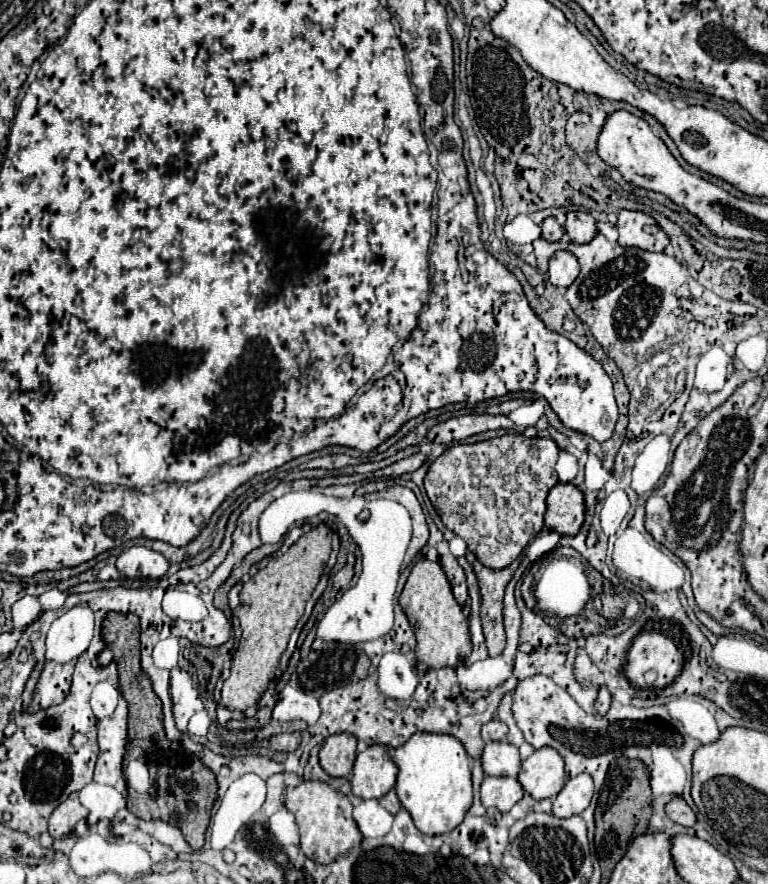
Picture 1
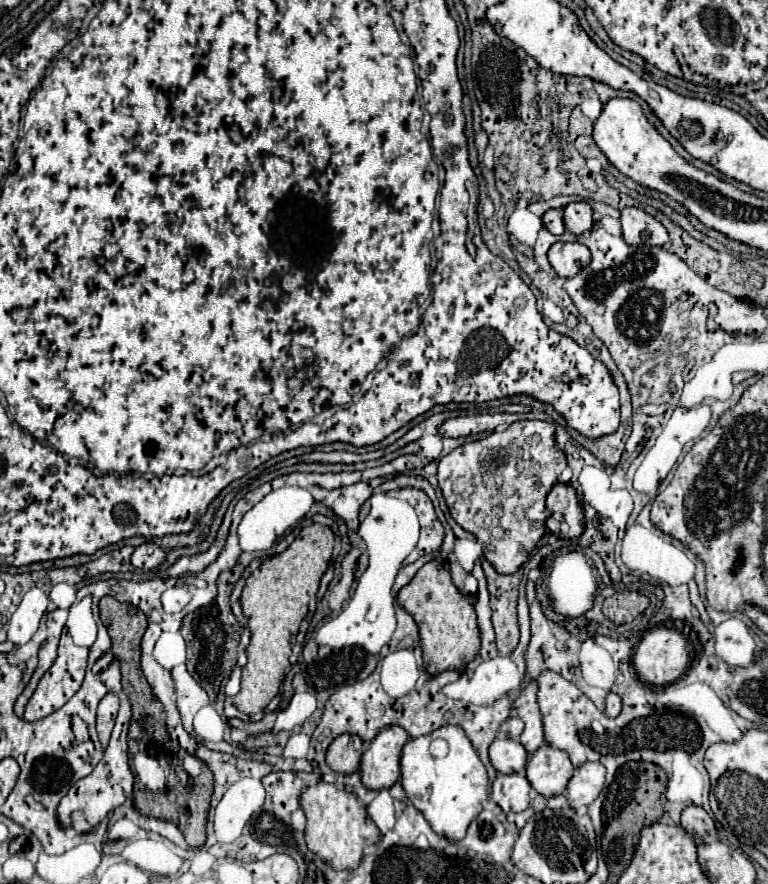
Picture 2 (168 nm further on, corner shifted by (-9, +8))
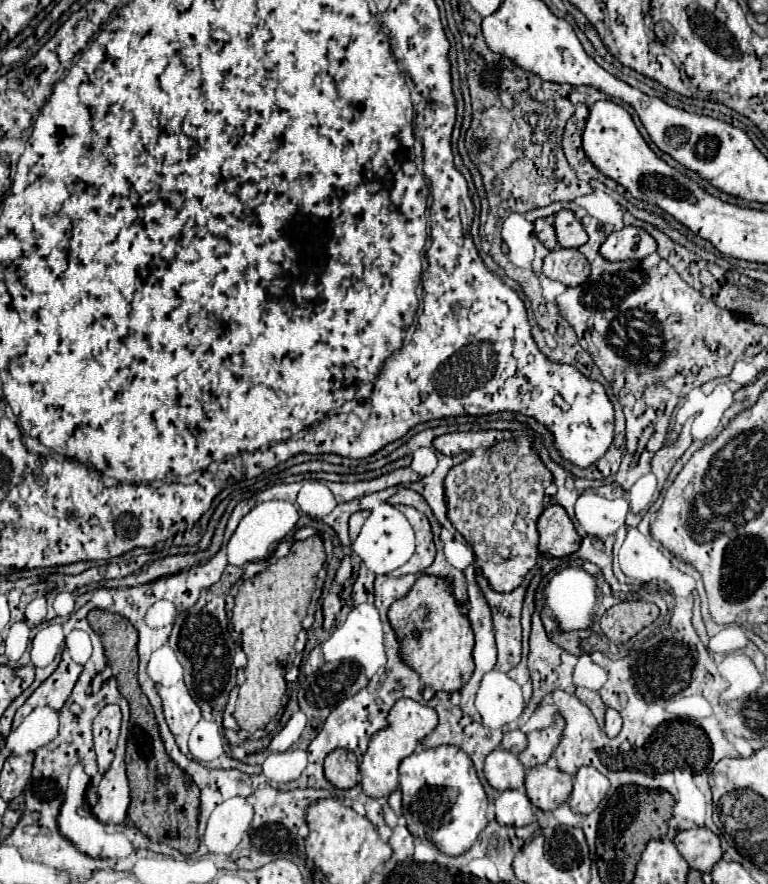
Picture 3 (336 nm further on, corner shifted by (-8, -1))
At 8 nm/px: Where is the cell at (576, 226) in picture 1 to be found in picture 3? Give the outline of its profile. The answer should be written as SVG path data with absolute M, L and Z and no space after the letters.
M572 211L556 213L554 229L556 229L556 235L558 235L558 243L562 247L580 247L588 241L588 235L584 231L582 221Z

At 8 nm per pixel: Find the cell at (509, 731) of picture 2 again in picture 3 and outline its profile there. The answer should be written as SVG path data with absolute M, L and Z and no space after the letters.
M520 729L508 731L508 733L504 735L504 739L502 739L502 747L504 747L506 751L510 751L510 753L516 753L516 755L518 755L520 751L524 751L526 745L528 745L528 739L526 739L526 735L524 735Z

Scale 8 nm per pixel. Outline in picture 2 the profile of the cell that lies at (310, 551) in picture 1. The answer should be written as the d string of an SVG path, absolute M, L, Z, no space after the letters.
M313 524L303 528L287 550L265 560L245 582L241 592L241 610L247 616L247 628L251 642L247 648L247 666L243 668L241 690L233 696L233 704L247 716L253 716L267 708L267 704L279 692L285 670L289 668L289 656L299 630L301 620L307 614L309 602L315 598L319 580L331 560L333 532L327 526Z

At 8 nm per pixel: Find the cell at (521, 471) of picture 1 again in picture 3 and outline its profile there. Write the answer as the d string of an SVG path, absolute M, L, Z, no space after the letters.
M526 435L500 441L482 451L474 451L466 461L448 471L444 479L448 519L452 521L456 531L460 531L460 535L472 545L476 563L482 569L488 583L492 585L492 589L500 593L516 589L526 577L526 573L536 565L536 559L540 555L536 521L544 511L544 489L552 481L552 473L532 447L532 437Z

